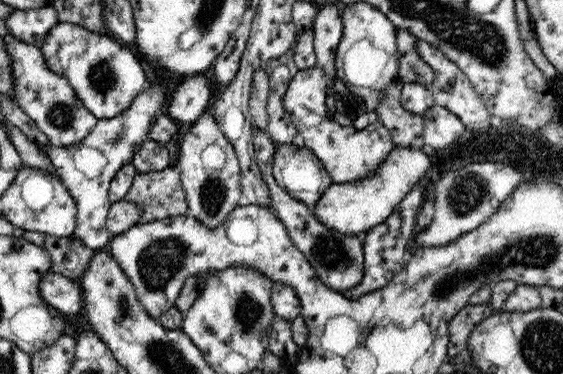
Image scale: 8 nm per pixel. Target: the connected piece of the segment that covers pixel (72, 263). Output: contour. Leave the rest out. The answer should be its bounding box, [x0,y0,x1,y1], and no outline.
[22,231,95,281]

